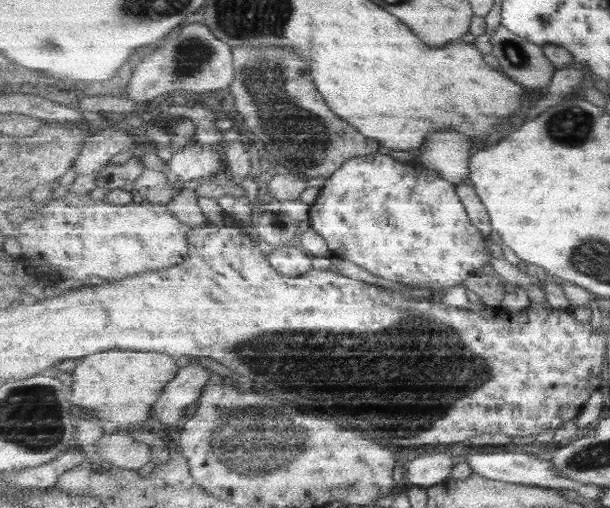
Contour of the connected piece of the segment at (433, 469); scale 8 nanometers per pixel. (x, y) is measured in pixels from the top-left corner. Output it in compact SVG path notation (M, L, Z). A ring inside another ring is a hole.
M433 453L412 457L406 469L405 480L426 489L445 482L453 471L453 459L446 453Z

